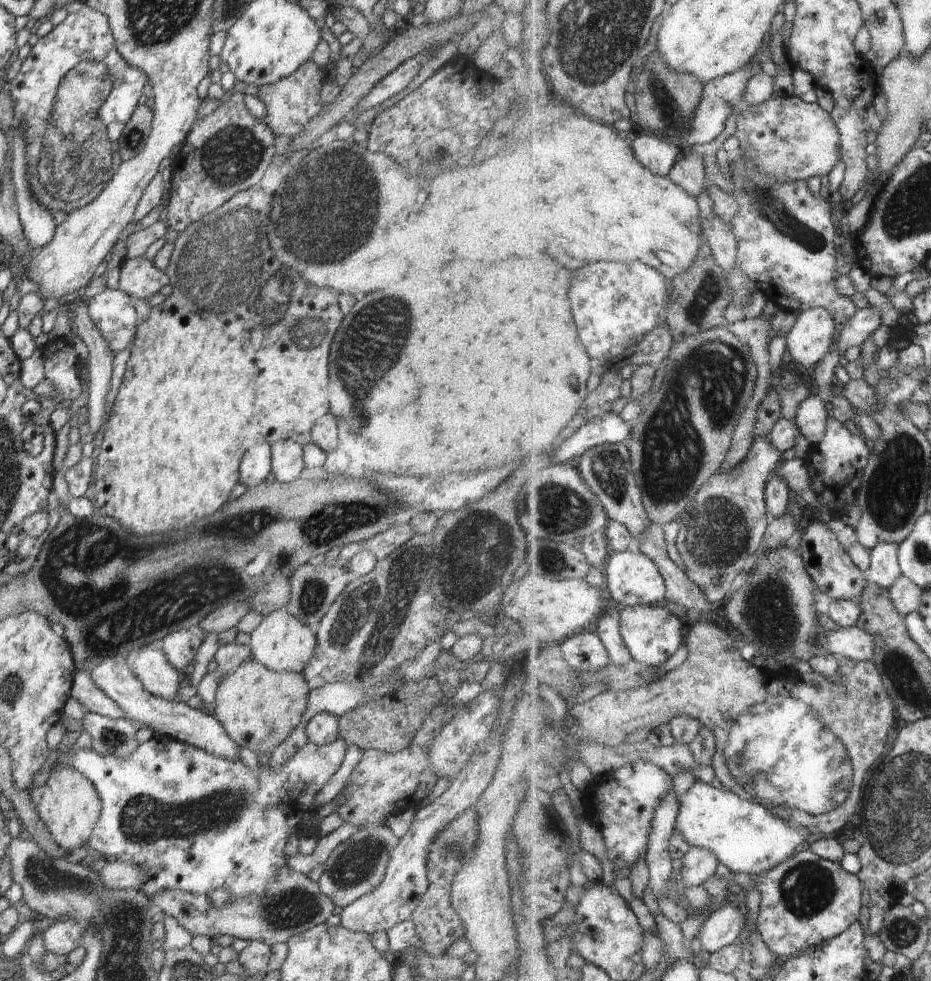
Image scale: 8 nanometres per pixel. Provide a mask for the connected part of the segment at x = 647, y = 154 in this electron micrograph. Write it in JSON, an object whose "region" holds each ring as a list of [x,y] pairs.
{"region":[[[653,133],[633,136],[632,144],[638,160],[662,176],[669,176],[672,172],[683,147],[676,141],[666,140]]]}

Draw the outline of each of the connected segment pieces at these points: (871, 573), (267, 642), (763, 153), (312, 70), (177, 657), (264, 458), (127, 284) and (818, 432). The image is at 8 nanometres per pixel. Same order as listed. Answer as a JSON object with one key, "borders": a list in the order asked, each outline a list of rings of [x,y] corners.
{"borders":[[[[885,541],[872,550],[872,568],[865,571],[870,583],[876,582],[884,588],[892,588],[903,574],[899,560],[900,545]]],[[[286,608],[263,616],[260,625],[251,633],[251,654],[260,664],[274,672],[303,673],[306,664],[314,656],[316,637],[310,627],[296,620]]],[[[797,95],[770,98],[758,106],[747,106],[737,118],[740,148],[764,172],[774,174],[782,182],[806,181],[814,176],[829,176],[842,160],[841,129],[818,102],[804,102]]],[[[308,60],[288,78],[277,80],[274,84],[261,86],[255,96],[266,106],[266,116],[262,120],[270,127],[272,134],[288,136],[290,139],[302,134],[306,124],[316,114],[320,114],[320,110],[324,108],[320,98],[320,90],[324,84],[324,68],[318,66],[314,61]]],[[[176,630],[167,634],[159,643],[159,647],[166,655],[166,660],[176,670],[186,668],[196,658],[202,637],[198,631]]],[[[270,443],[257,444],[244,453],[238,472],[239,484],[247,489],[256,488],[268,478],[268,474],[272,472],[270,446]]],[[[127,257],[120,268],[118,288],[132,299],[148,301],[170,282],[165,270],[154,266],[146,257]]],[[[814,394],[800,406],[796,422],[803,435],[815,446],[824,442],[829,420],[826,401],[819,394]]]]}

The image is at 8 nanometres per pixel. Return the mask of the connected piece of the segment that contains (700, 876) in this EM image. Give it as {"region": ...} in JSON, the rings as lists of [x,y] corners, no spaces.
{"region":[[[692,847],[684,857],[684,868],[679,873],[686,886],[702,886],[716,874],[720,863],[720,856],[714,850]]]}

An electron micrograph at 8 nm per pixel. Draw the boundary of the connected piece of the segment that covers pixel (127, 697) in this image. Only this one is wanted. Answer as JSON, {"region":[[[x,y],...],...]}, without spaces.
{"region":[[[114,656],[106,658],[91,670],[90,678],[94,684],[122,708],[124,716],[140,727],[148,726],[154,728],[156,733],[171,736],[190,746],[201,748],[204,752],[209,752],[224,758],[224,760],[241,760],[238,746],[226,734],[218,720],[213,715],[202,714],[198,709],[193,709],[186,703],[168,701],[156,696],[152,696],[144,690],[143,684],[132,674],[129,666],[124,662],[124,656]]]}

